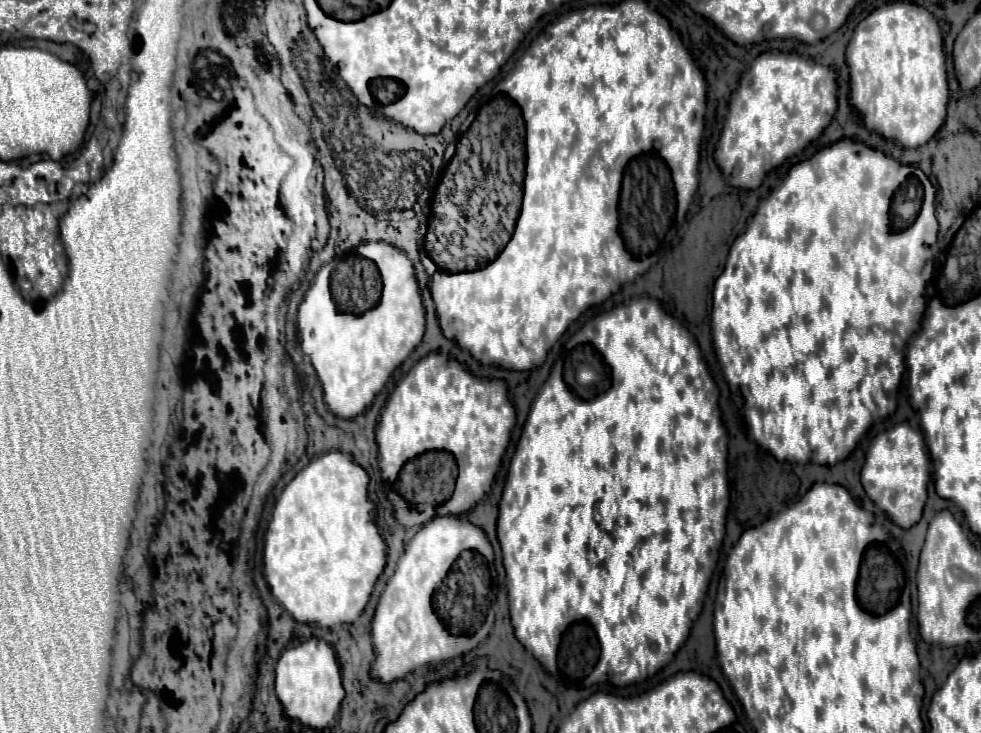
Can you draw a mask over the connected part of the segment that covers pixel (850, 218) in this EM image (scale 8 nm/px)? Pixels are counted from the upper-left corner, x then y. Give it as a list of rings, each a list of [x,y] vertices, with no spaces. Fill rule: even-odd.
[[[840,139],[830,147],[820,149],[814,153],[810,159],[796,163],[786,179],[776,187],[766,199],[760,201],[758,211],[744,231],[740,235],[730,253],[728,253],[728,267],[724,267],[722,275],[714,283],[714,311],[712,311],[712,339],[714,339],[714,349],[718,355],[718,361],[722,365],[724,377],[730,385],[736,385],[746,399],[744,407],[744,417],[750,427],[750,435],[756,439],[758,445],[764,449],[770,449],[770,453],[778,461],[798,461],[798,463],[820,463],[820,465],[836,465],[838,461],[846,459],[854,447],[866,432],[874,425],[876,420],[885,420],[894,414],[896,409],[896,399],[894,395],[898,393],[898,385],[902,381],[906,371],[906,359],[904,359],[904,349],[908,343],[907,333],[902,333],[900,325],[904,323],[906,331],[910,337],[916,333],[922,323],[924,311],[926,311],[926,299],[924,299],[924,289],[926,283],[932,277],[934,271],[934,253],[932,245],[936,243],[938,235],[938,219],[936,219],[936,187],[928,179],[926,181],[926,191],[928,191],[928,203],[920,211],[920,217],[902,231],[894,231],[890,223],[890,199],[900,187],[900,183],[910,175],[910,167],[904,167],[896,159],[884,155],[878,149],[872,149],[864,145],[862,141],[852,141],[852,139]]]

